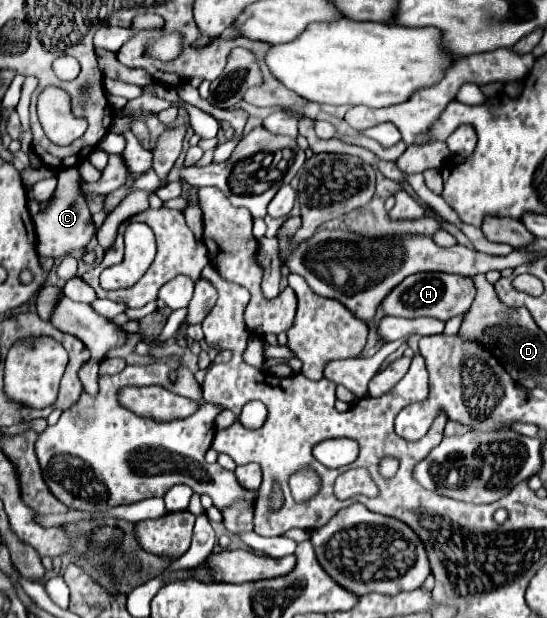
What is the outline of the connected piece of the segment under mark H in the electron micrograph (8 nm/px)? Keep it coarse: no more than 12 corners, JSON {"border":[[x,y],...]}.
{"border":[[406,277],[382,301],[386,315],[448,321],[470,309],[470,277]]}

